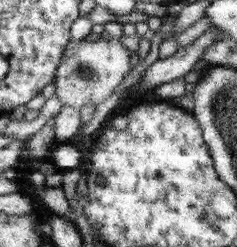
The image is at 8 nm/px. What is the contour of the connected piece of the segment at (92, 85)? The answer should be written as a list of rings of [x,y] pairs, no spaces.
[[[80,37],[76,52],[64,55],[59,68],[55,70],[55,96],[62,107],[71,106],[80,110],[89,101],[96,106],[118,90],[130,70],[130,52],[120,40],[86,40]]]

